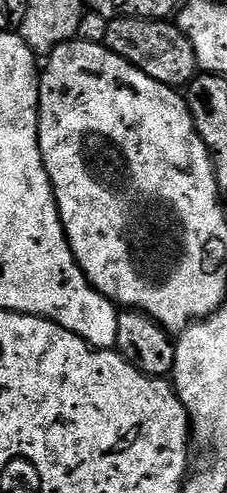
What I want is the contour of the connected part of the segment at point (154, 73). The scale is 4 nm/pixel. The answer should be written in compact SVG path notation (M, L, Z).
M114 18L107 28L107 36L103 44L108 50L115 52L115 56L147 72L151 80L159 80L159 84L185 88L199 74L195 48L191 48L191 40L187 40L187 36L183 36L181 29L169 20Z

